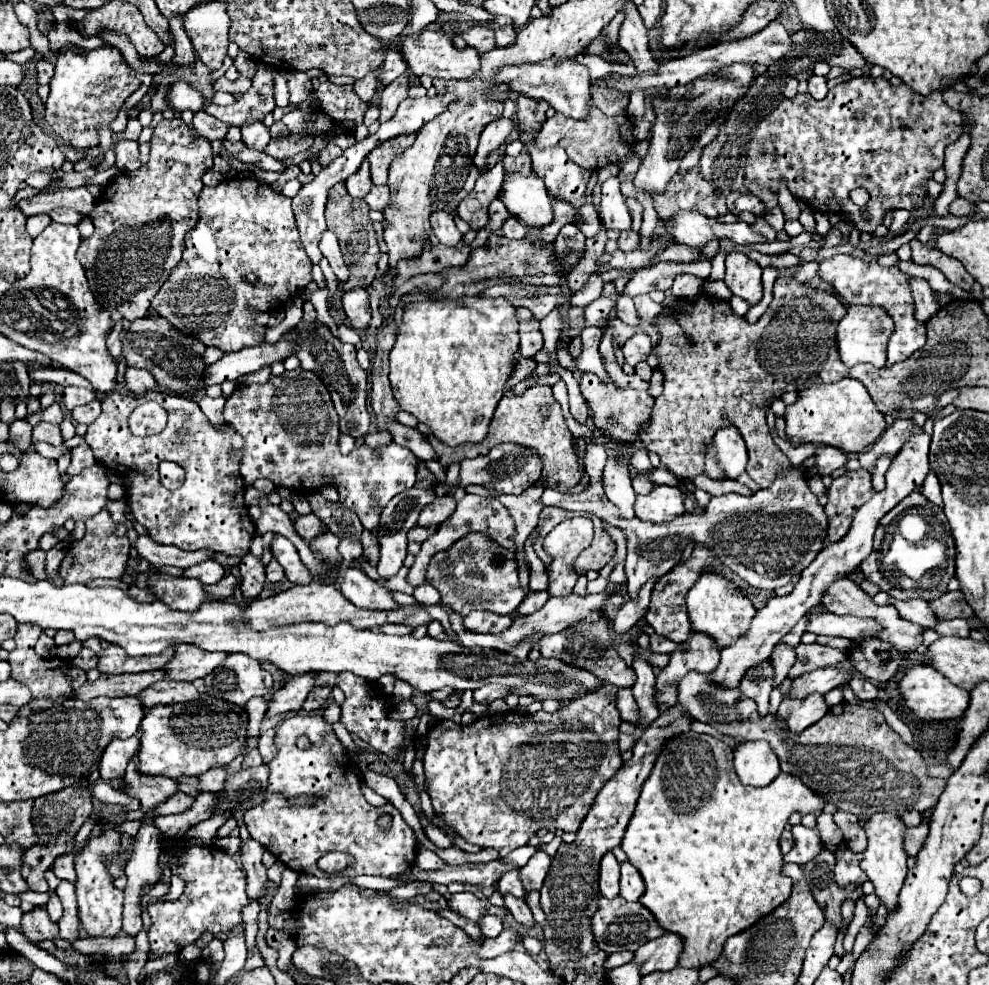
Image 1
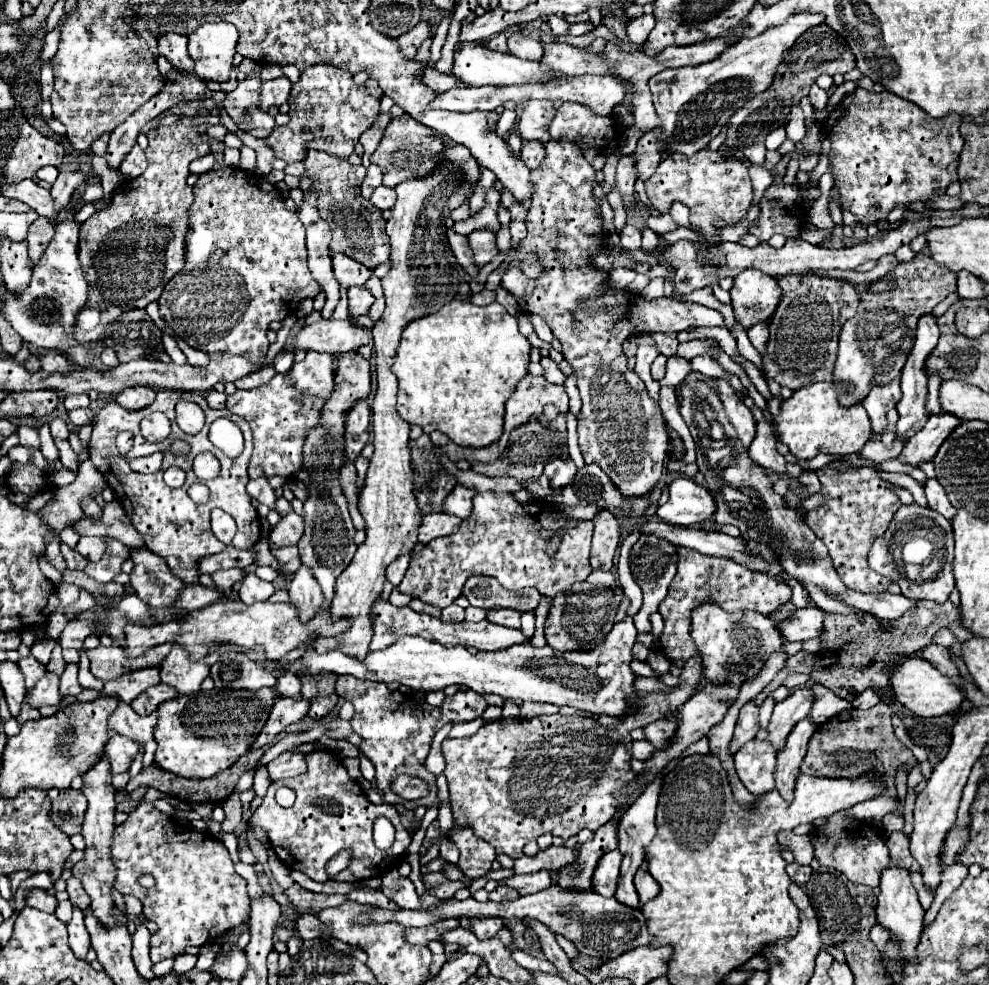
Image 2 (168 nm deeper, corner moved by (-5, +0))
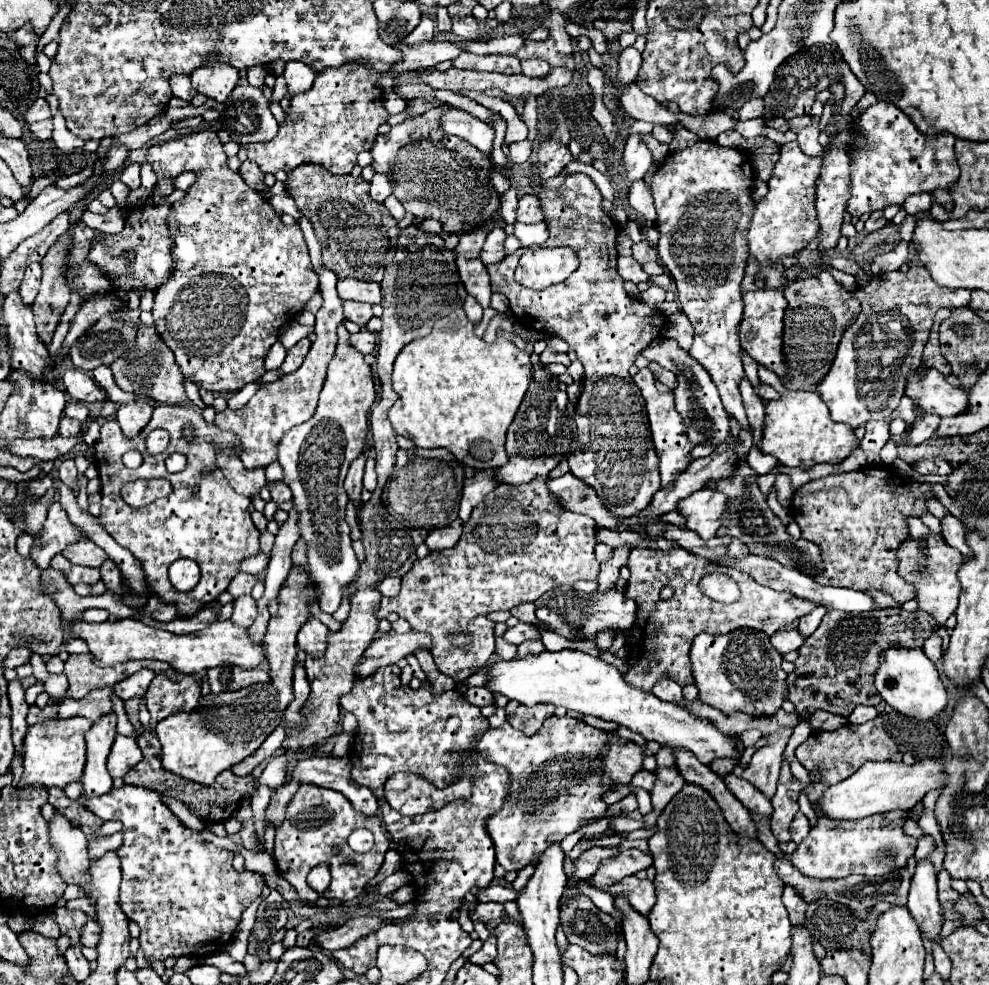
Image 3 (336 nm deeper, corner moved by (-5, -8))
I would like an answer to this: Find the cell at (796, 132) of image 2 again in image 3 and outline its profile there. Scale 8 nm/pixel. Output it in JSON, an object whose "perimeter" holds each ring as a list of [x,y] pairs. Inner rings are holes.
{"perimeter":[[[797,141],[785,143],[781,147],[781,159],[777,161],[773,175],[769,179],[769,191],[757,201],[755,215],[749,227],[749,259],[755,259],[759,271],[755,279],[765,281],[767,287],[779,289],[787,283],[787,269],[781,263],[783,257],[791,257],[805,249],[809,241],[819,231],[819,221],[815,215],[815,181],[819,177],[821,157],[805,157]]]}

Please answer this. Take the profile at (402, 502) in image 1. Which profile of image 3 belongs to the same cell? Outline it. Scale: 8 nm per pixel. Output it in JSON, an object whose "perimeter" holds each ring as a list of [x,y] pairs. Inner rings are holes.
{"perimeter":[[[387,577],[385,581],[381,581],[377,585],[377,591],[381,595],[387,595],[387,597],[395,597],[399,593],[399,587],[401,587],[401,579],[399,577]]]}

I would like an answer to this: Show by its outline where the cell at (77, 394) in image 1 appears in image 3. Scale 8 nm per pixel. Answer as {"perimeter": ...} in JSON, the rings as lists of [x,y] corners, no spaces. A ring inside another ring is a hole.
{"perimeter":[[[73,401],[73,403],[69,403],[69,405],[65,407],[65,415],[71,417],[71,419],[77,419],[77,421],[85,421],[85,419],[89,417],[89,409],[85,407],[85,403]]]}

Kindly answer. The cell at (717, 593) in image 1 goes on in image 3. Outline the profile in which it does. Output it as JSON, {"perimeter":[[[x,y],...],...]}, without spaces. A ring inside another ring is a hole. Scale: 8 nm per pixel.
{"perimeter":[[[737,629],[723,637],[701,633],[691,645],[689,661],[699,699],[725,715],[741,711],[751,717],[769,717],[787,699],[787,673],[781,669],[783,659],[773,649],[769,637],[755,629]]]}

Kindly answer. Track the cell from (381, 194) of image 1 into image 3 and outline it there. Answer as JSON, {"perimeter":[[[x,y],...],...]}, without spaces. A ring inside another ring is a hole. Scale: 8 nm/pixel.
{"perimeter":[[[391,195],[391,197],[387,197],[387,201],[383,203],[387,209],[389,209],[389,213],[397,219],[397,221],[401,221],[403,217],[405,217],[405,207],[401,205],[401,201],[395,197],[395,195]]]}

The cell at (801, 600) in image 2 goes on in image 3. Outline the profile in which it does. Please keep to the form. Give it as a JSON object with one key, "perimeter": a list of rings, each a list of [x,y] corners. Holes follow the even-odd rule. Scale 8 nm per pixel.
{"perimeter":[[[818,606],[813,610],[811,615],[803,617],[799,623],[797,623],[797,631],[803,635],[803,637],[809,637],[813,635],[815,629],[820,625],[827,609],[824,606]]]}

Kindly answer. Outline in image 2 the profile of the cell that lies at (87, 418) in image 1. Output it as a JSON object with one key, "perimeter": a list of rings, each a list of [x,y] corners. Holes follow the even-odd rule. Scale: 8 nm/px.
{"perimeter":[[[85,407],[85,409],[75,409],[75,411],[69,411],[69,421],[77,427],[81,425],[89,425],[95,417],[95,411],[91,407]]]}

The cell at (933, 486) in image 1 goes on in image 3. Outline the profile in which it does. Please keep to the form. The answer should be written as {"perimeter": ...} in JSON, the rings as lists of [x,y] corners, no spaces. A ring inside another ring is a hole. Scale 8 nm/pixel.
{"perimeter":[[[947,515],[945,519],[941,519],[941,525],[943,525],[943,537],[945,537],[947,545],[957,549],[963,557],[971,557],[973,553],[965,541],[965,527],[961,525],[961,521],[955,519],[953,515]]]}

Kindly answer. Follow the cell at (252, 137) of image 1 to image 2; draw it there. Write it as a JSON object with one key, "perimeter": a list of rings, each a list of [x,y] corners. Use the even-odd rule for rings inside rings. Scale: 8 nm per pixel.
{"perimeter":[[[255,69],[249,75],[253,75],[253,77],[239,81],[237,89],[227,93],[223,107],[241,131],[251,133],[253,137],[265,139],[271,135],[275,121],[269,113],[263,113],[257,105],[257,93],[259,93],[259,85],[261,85],[259,71]]]}

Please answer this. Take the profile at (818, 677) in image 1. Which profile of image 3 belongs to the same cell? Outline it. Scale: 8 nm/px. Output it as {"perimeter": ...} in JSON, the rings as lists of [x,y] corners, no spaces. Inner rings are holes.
{"perimeter":[[[779,729],[771,735],[767,735],[769,745],[755,751],[749,767],[741,775],[745,781],[755,785],[767,799],[771,799],[775,795],[779,769],[783,763],[781,755],[783,755],[783,749],[785,749],[791,733],[793,733],[793,729]]]}

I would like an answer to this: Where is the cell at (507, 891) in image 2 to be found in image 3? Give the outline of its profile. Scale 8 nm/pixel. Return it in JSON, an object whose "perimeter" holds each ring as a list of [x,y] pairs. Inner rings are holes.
{"perimeter":[[[477,903],[475,909],[471,911],[471,921],[481,921],[481,923],[487,923],[487,921],[493,921],[493,919],[499,919],[503,915],[503,905],[501,903]]]}

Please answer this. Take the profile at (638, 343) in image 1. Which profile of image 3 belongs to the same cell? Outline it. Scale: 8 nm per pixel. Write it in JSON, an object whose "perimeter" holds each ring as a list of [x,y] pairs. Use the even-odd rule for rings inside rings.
{"perimeter":[[[645,367],[641,369],[635,377],[633,377],[635,385],[641,389],[641,395],[645,399],[645,407],[647,407],[647,417],[649,417],[649,429],[651,429],[651,437],[653,437],[653,447],[655,453],[659,457],[659,473],[661,473],[661,487],[671,487],[673,481],[689,467],[689,463],[693,461],[691,457],[691,449],[695,447],[689,439],[687,439],[687,427],[683,423],[683,417],[677,413],[675,409],[675,397],[673,391],[669,393],[661,393],[655,387],[655,379],[653,373]]]}

